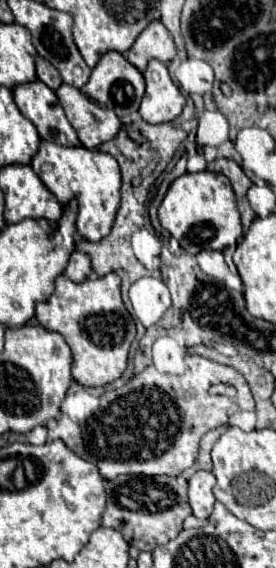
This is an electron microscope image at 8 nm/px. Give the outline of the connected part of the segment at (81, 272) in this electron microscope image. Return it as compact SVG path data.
M80 250L72 252L70 262L68 262L68 266L66 266L64 272L66 272L66 276L70 280L76 280L76 282L84 280L92 272L92 268L90 268L90 256L84 254L84 252L80 252Z

